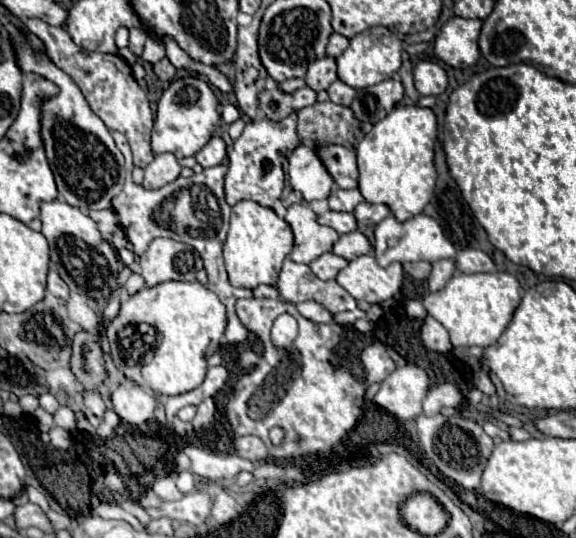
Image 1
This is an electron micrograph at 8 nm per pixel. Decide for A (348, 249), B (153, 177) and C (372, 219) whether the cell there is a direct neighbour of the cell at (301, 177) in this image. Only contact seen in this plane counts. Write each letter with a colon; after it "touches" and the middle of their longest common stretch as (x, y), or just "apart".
A: apart
B: apart
C: apart

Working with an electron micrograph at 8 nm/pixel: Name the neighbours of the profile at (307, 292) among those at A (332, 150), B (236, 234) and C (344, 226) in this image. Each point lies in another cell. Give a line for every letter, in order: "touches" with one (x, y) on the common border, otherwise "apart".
A: apart
B: touches (280, 271)
C: apart

